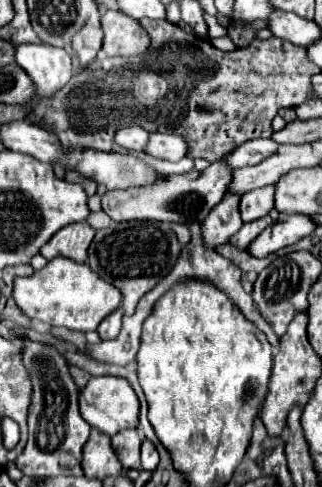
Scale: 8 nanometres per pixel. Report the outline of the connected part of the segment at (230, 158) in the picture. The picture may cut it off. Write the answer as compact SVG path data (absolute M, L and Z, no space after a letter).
M271 138L251 140L247 144L241 144L233 152L229 152L223 160L229 168L243 168L243 166L259 164L259 160L265 160L267 156L271 156L271 152L275 152L275 148L277 148L277 144Z

